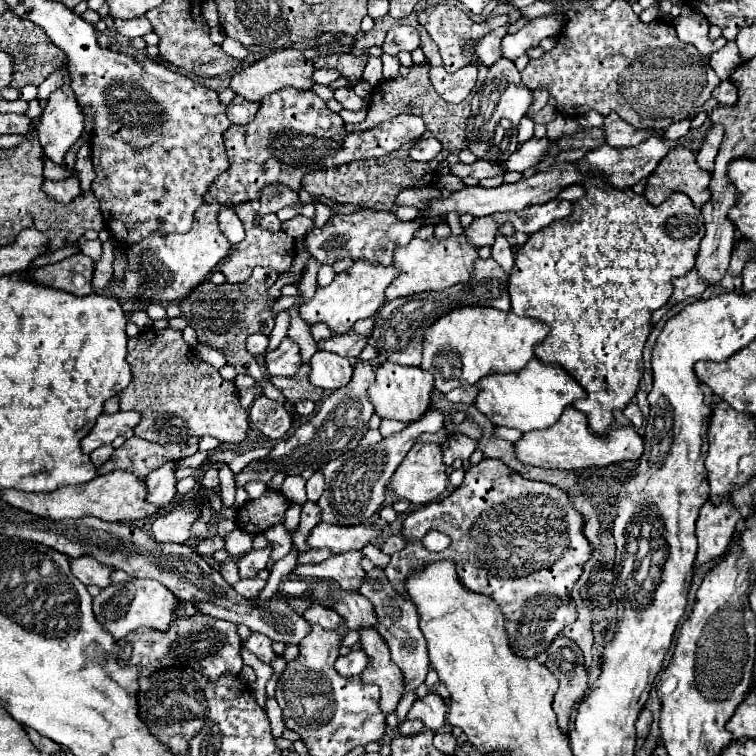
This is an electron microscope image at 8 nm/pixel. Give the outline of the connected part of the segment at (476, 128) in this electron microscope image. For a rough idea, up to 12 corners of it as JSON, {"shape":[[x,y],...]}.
{"shape":[[500,58],[472,98],[468,148],[500,164],[514,154],[532,92]]}

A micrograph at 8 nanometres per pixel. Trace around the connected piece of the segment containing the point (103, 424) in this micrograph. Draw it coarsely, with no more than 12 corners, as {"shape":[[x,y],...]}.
{"shape":[[138,412],[100,414],[82,452],[112,444],[140,422]]}

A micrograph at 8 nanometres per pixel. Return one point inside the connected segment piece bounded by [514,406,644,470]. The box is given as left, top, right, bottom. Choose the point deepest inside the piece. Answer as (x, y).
(570, 444)

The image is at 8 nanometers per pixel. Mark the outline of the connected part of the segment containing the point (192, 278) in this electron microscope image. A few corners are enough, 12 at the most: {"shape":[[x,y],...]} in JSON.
{"shape":[[218,204],[126,250],[118,298],[184,300],[230,254]]}

